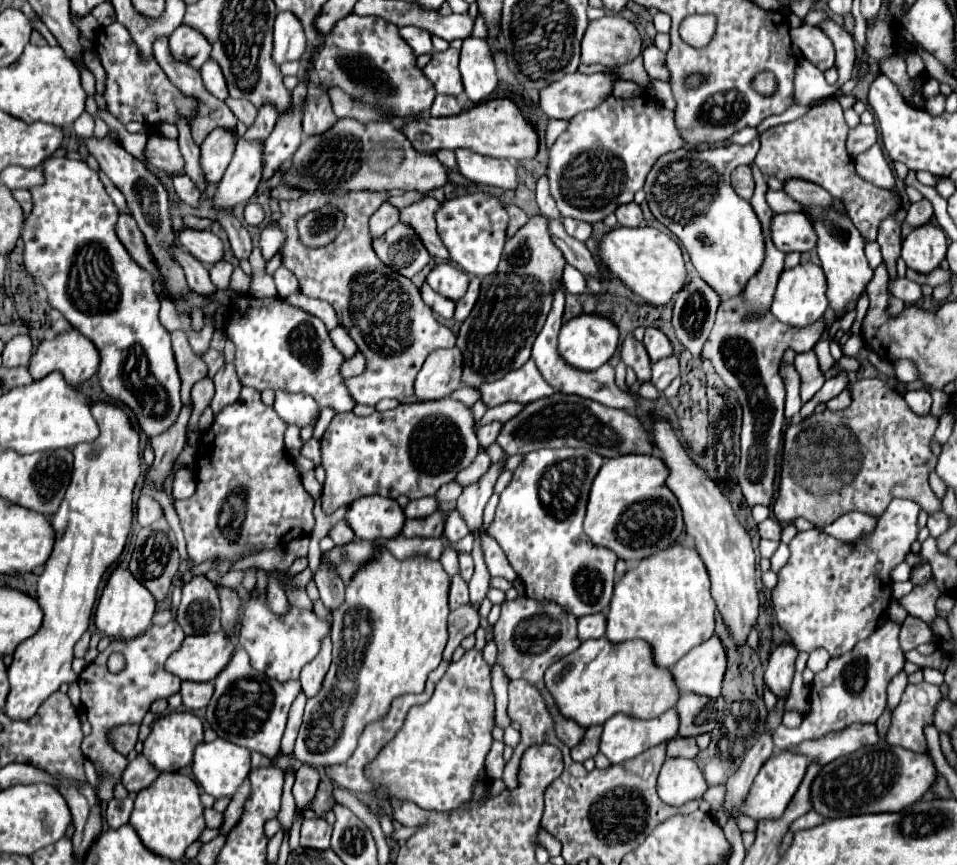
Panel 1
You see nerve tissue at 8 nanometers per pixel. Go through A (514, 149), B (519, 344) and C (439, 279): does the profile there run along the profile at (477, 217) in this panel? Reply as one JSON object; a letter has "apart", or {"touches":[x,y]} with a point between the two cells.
{"A":"apart","B":{"touches":[498,263]},"C":{"touches":[460,268]}}

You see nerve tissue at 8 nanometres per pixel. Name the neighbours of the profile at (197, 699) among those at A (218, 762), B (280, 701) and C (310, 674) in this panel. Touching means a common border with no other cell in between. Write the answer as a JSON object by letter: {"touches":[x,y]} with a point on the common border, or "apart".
{"A":"apart","B":{"touches":[212,694]},"C":"apart"}

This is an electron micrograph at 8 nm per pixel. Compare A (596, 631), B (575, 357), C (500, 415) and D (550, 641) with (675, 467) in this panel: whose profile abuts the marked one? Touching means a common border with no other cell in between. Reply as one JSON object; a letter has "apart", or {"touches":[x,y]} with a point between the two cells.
{"A":"apart","B":"apart","C":"apart","D":"apart"}

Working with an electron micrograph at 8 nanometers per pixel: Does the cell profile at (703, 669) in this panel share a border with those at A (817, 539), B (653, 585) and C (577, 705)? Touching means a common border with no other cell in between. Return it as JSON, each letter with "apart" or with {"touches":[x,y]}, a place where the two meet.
{"A":"apart","B":{"touches":[691,649]},"C":{"touches":[673,680]}}

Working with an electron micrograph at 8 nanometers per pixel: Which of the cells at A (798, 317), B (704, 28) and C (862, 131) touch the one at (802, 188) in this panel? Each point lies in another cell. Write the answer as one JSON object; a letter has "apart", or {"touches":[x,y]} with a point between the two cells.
{"A":{"touches":[825,281]},"B":"apart","C":"apart"}

